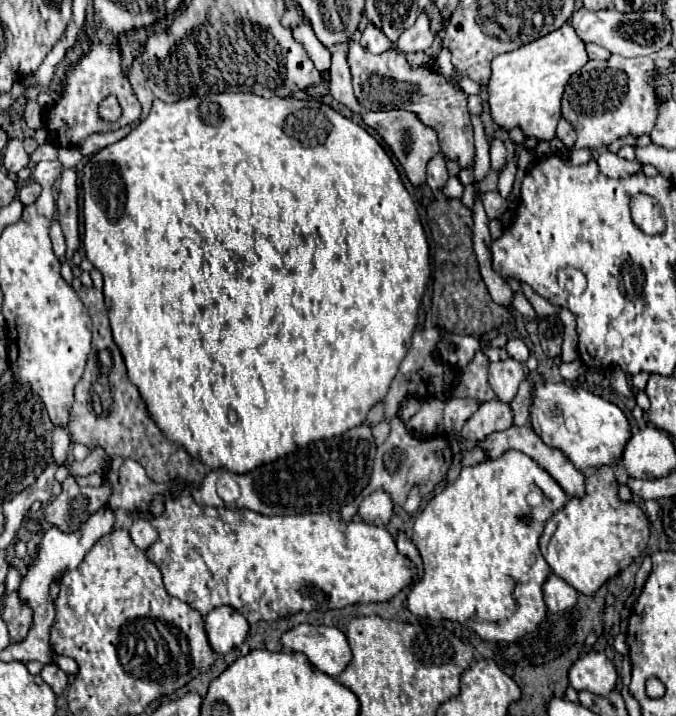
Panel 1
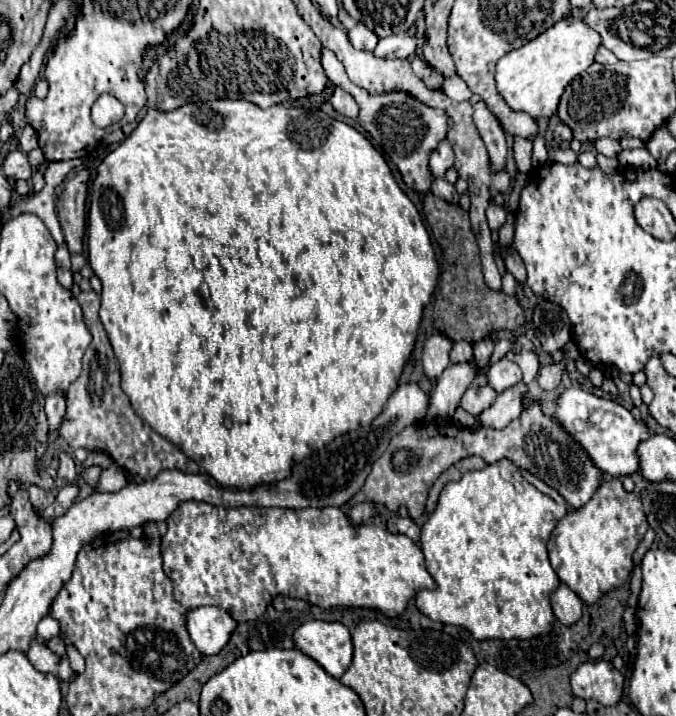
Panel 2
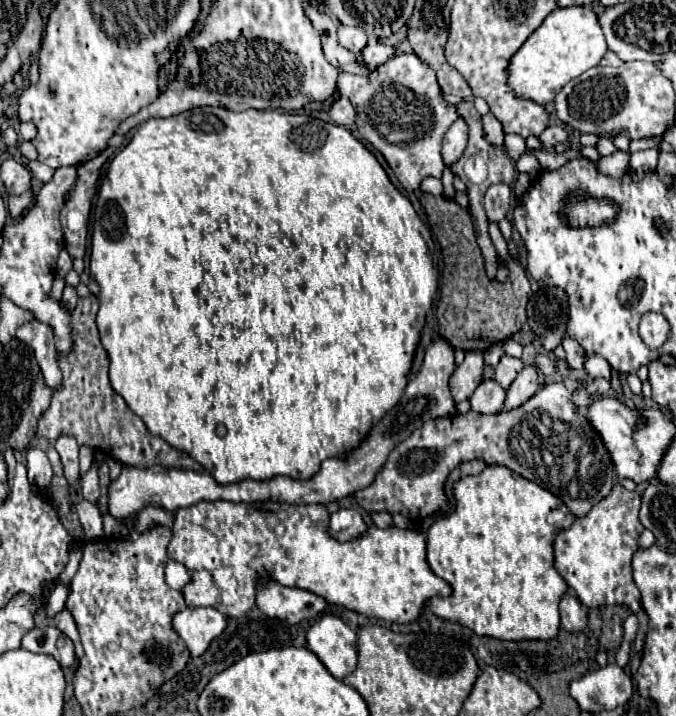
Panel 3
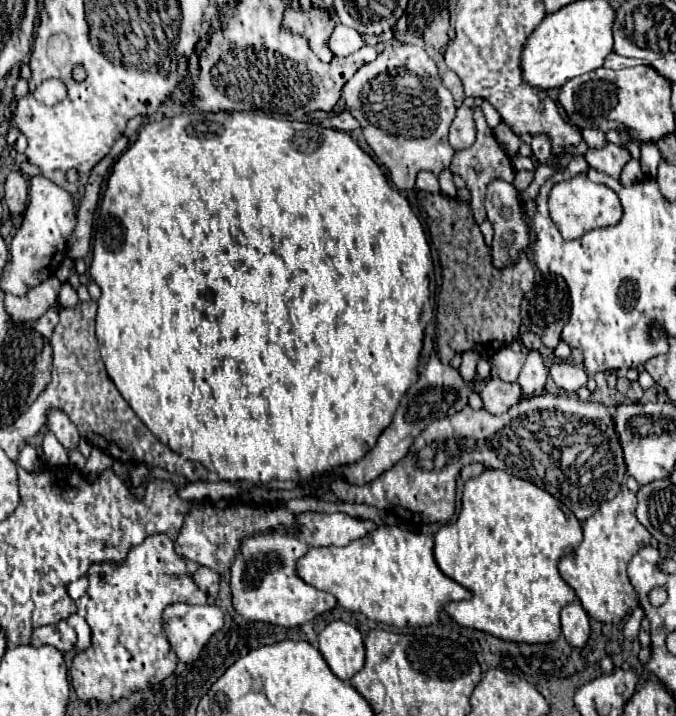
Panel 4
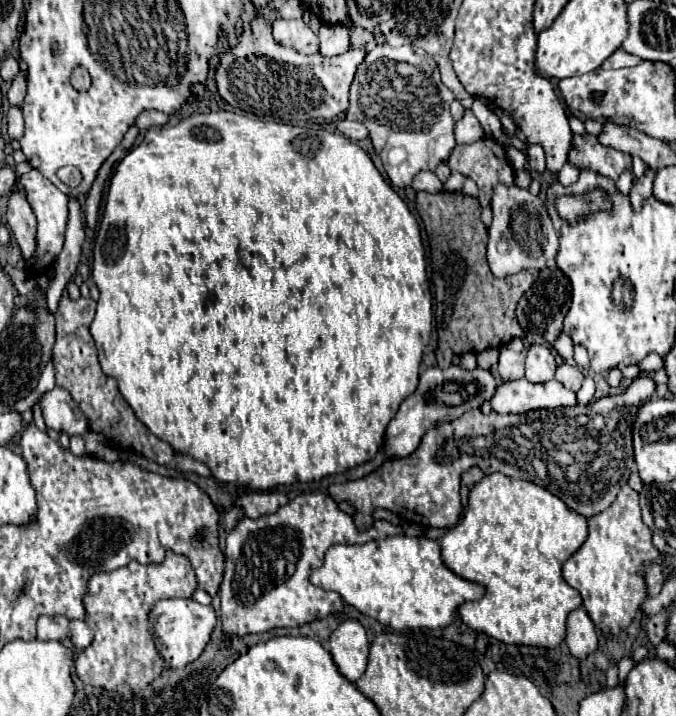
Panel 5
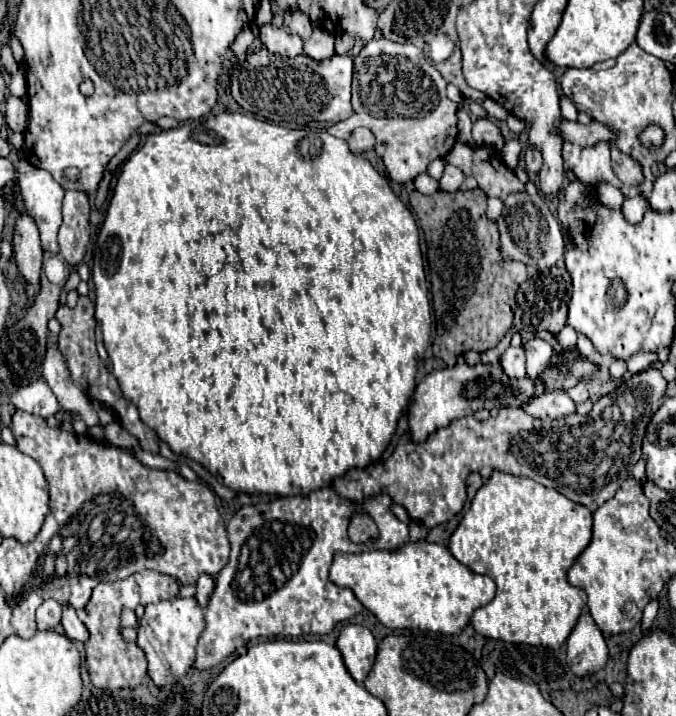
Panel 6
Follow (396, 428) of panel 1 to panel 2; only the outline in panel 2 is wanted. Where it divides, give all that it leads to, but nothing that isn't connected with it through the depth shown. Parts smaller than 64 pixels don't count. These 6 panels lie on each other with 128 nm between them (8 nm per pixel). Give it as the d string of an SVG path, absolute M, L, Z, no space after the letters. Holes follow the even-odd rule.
M534 402L532 408L524 410L518 420L508 424L504 430L494 428L424 428L424 426L408 426L400 434L396 434L386 452L374 462L372 472L362 486L362 494L366 500L386 506L396 512L402 504L410 510L410 518L420 518L428 492L436 478L454 462L478 454L488 464L508 458L520 468L530 470L534 476L544 480L548 486L558 490L564 500L580 508L584 506L598 488L602 472L584 456L584 450L550 418L540 410L540 404Z

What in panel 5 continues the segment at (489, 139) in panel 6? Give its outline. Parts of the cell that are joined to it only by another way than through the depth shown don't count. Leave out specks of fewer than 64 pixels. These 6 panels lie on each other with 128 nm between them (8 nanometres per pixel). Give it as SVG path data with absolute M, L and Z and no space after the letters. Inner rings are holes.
M464 102L464 116L454 126L454 136L456 136L458 144L472 144L472 142L480 140L480 136L484 136L480 122L472 114L472 110L466 108L466 102Z

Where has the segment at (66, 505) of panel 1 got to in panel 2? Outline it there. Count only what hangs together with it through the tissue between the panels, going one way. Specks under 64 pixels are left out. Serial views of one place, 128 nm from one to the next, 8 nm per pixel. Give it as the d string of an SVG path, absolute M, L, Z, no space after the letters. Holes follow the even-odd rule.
M64 452L60 454L60 470L58 470L58 476L64 476L64 480L70 480L76 476L76 470L74 470L74 460L70 456L66 456ZM112 464L112 468L102 470L96 492L120 492L124 486L126 486L126 472L120 466Z

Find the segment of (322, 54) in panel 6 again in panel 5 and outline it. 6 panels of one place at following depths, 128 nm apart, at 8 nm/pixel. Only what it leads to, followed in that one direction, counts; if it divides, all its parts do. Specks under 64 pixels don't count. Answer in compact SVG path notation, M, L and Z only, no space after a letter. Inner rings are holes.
M324 24L318 32L320 54L336 56L350 50L350 28L344 24Z

